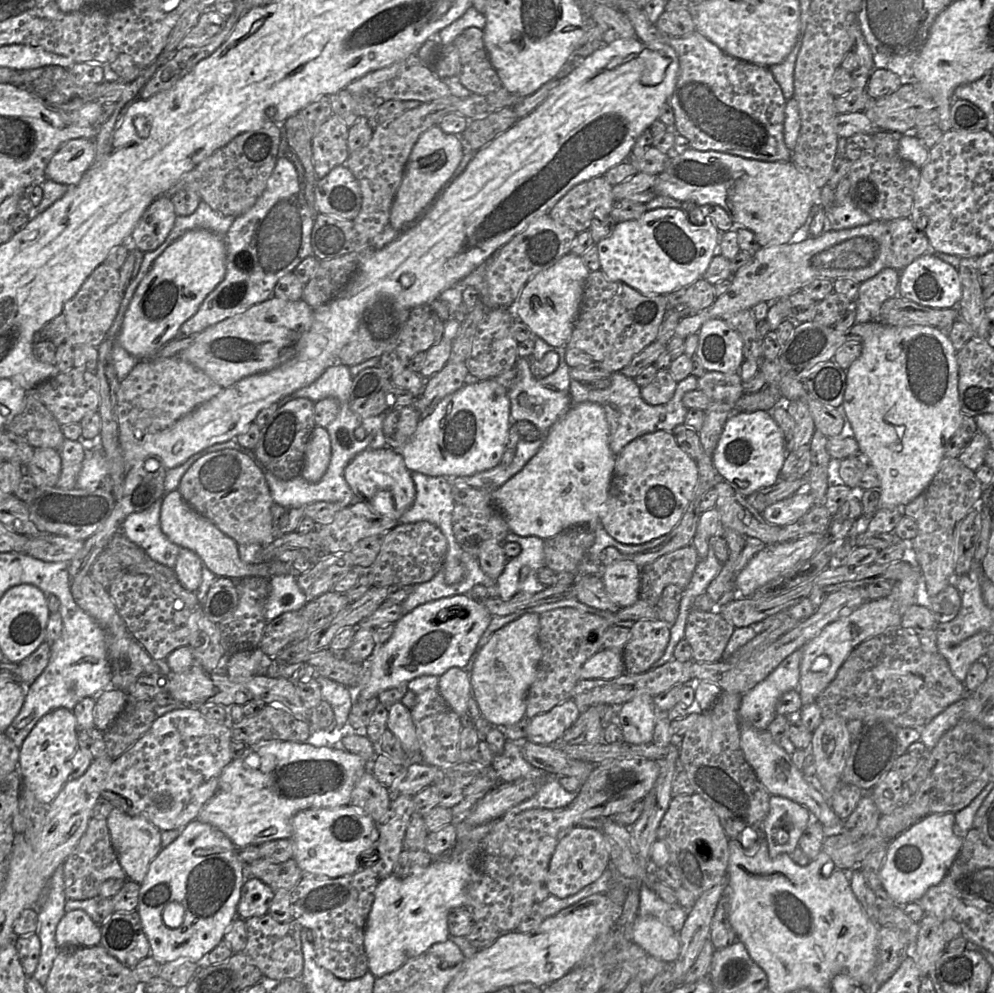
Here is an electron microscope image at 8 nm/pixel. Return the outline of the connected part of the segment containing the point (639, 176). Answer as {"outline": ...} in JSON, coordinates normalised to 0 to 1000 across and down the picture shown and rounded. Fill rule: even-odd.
{"outline":[[[642,173],[632,181],[617,187],[618,201],[630,200],[650,205],[662,197],[660,181],[661,176]]]}

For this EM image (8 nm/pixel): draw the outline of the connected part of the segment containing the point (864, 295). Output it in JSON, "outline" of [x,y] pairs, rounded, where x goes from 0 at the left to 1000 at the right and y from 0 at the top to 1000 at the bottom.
{"outline":[[[891,269],[879,279],[865,285],[861,302],[861,325],[883,320],[887,306],[904,297],[905,273]]]}

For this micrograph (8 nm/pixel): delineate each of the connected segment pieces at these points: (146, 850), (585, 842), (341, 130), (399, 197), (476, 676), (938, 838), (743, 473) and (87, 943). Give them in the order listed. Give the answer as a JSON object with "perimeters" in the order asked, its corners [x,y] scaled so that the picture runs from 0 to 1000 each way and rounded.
{"perimeters":[[[[114,814],[107,826],[113,851],[127,884],[142,890],[148,881],[151,869],[163,855],[162,837],[146,823],[131,822],[119,814]]],[[[579,832],[561,848],[552,869],[547,892],[553,901],[569,904],[600,887],[613,870],[612,851],[605,836]]],[[[334,115],[315,136],[314,161],[320,180],[327,178],[336,168],[347,166],[351,158],[350,129]]],[[[441,126],[428,132],[412,154],[393,207],[391,227],[397,232],[406,232],[420,222],[443,195],[467,154],[468,147],[463,137],[450,135]]],[[[529,617],[500,634],[484,654],[473,679],[475,700],[497,732],[518,729],[529,722],[530,700],[545,661],[541,644],[543,619]]],[[[940,819],[928,824],[893,851],[891,864],[885,876],[887,894],[903,911],[925,907],[936,893],[948,887],[965,860],[968,850],[969,843],[961,830],[960,819]]],[[[763,413],[736,417],[732,421],[716,464],[725,481],[752,501],[764,492],[777,489],[785,482],[791,459],[792,450],[787,433],[773,414]]],[[[73,916],[61,924],[55,948],[59,956],[94,954],[101,951],[101,932],[84,916]]]]}

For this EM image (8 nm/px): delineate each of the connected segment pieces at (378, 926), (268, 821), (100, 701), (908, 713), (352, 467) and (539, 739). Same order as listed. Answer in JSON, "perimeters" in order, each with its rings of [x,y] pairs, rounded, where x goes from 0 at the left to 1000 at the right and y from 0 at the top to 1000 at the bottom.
{"perimeters":[[[[481,854],[475,865],[472,861],[437,864],[430,873],[406,885],[393,880],[381,888],[366,942],[370,975],[377,984],[399,977],[436,951],[451,947],[451,920],[456,914],[469,913],[469,895],[479,872],[480,858]]],[[[265,747],[247,752],[241,763],[232,765],[221,781],[217,799],[197,826],[217,833],[241,854],[293,845],[293,826],[300,818],[352,810],[353,798],[368,775],[370,767],[365,762],[343,752]]],[[[115,692],[100,698],[95,713],[96,732],[106,737],[124,716],[129,703],[127,696]]],[[[903,631],[901,633],[895,633],[885,639],[874,642],[865,648],[851,663],[847,671],[845,672],[839,685],[832,691],[832,693],[825,698],[820,708],[825,712],[827,723],[846,722],[851,726],[858,724],[866,725],[868,729],[881,724],[890,724],[897,727],[904,733],[928,733],[936,728],[944,719],[950,716],[954,711],[963,707],[964,705],[971,703],[973,700],[972,693],[968,687],[966,687],[957,677],[956,671],[953,665],[944,657],[934,658],[928,653],[925,641],[922,637]]],[[[391,450],[364,454],[348,469],[346,479],[359,505],[369,506],[377,515],[391,522],[401,524],[416,507],[419,491],[413,474],[404,458]]],[[[574,704],[569,705],[553,716],[532,724],[529,745],[542,750],[560,750],[584,719],[579,708]]]]}

